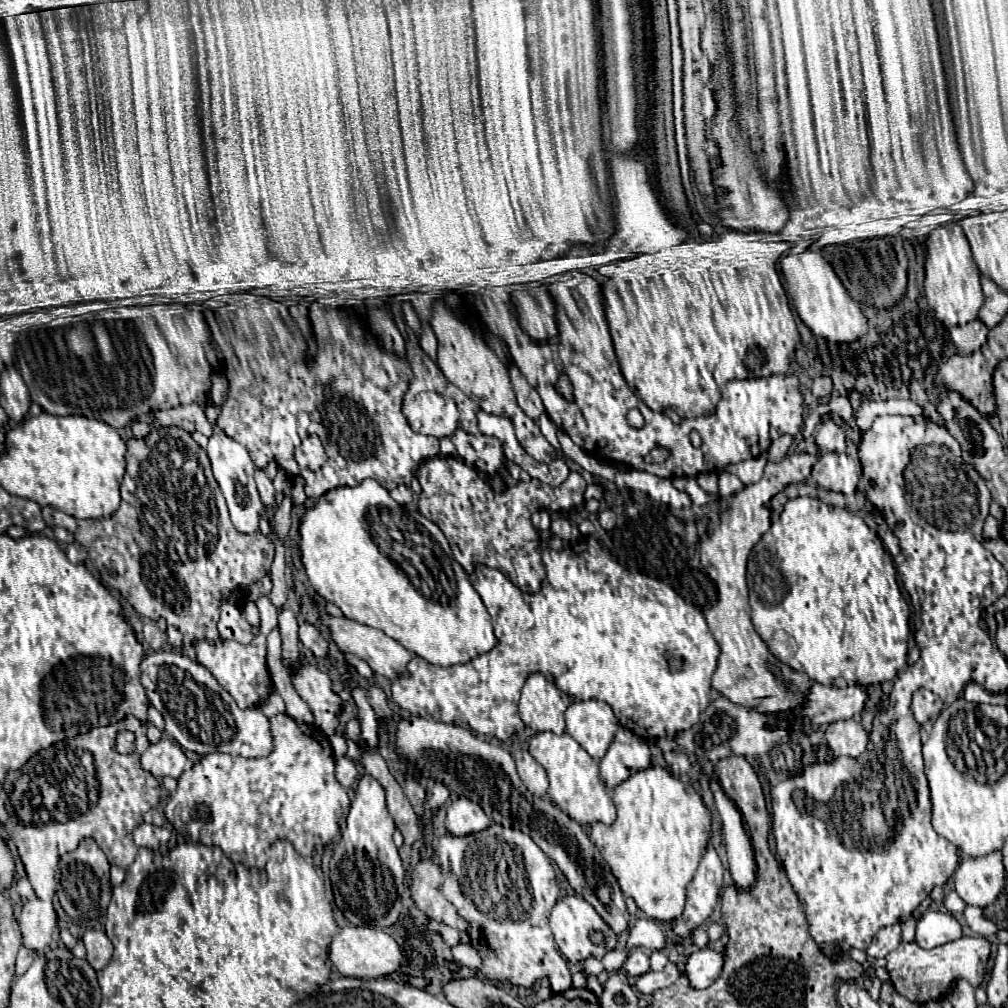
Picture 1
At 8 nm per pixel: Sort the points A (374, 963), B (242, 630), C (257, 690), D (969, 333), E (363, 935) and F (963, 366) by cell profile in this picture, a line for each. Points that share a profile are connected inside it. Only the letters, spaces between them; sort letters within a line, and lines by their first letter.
A E
B
C
D
F

